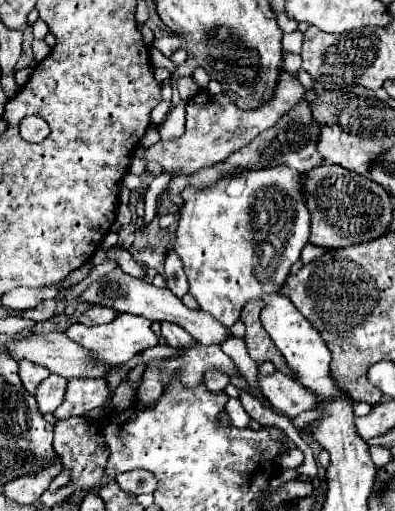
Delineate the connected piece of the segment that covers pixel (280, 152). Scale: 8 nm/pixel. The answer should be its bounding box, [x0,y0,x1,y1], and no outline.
[169,100,327,206]

